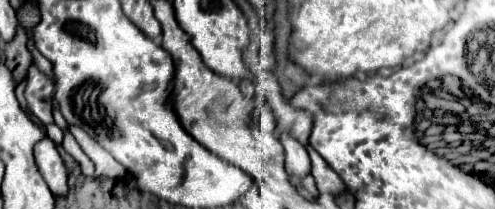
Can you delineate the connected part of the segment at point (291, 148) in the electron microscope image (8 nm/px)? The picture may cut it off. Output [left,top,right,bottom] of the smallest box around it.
[280,136,310,178]

